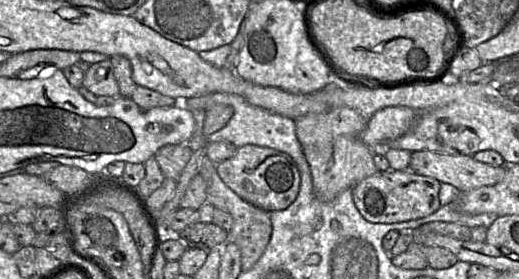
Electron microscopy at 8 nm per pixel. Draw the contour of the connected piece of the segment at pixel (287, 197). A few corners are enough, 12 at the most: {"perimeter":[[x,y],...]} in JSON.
{"perimeter":[[248,144],[216,165],[241,199],[288,208],[301,183],[293,159]]}

